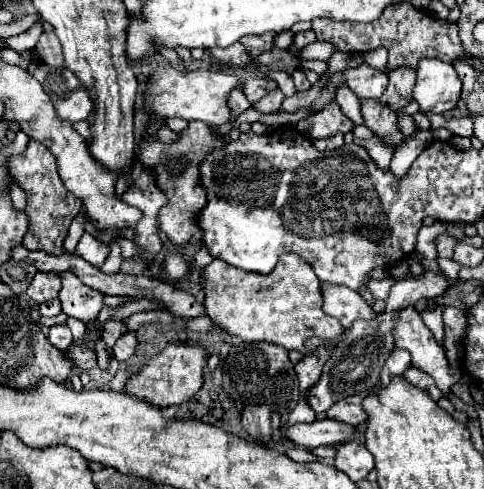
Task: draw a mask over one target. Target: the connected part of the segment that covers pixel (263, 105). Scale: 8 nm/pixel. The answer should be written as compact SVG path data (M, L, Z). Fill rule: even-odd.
M276 88L276 90L272 90L270 94L266 94L260 102L256 102L254 108L260 110L260 112L278 112L282 100L284 100L284 94Z

